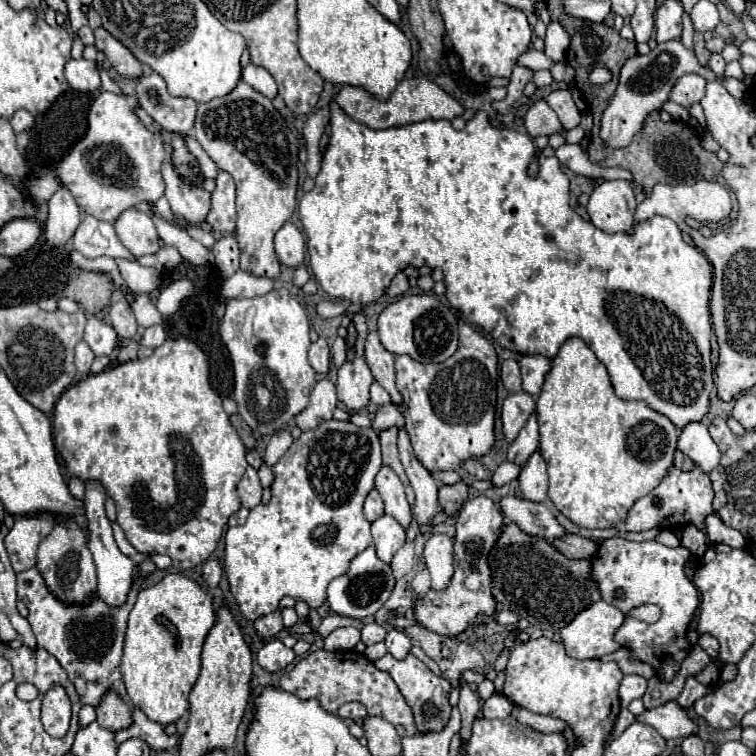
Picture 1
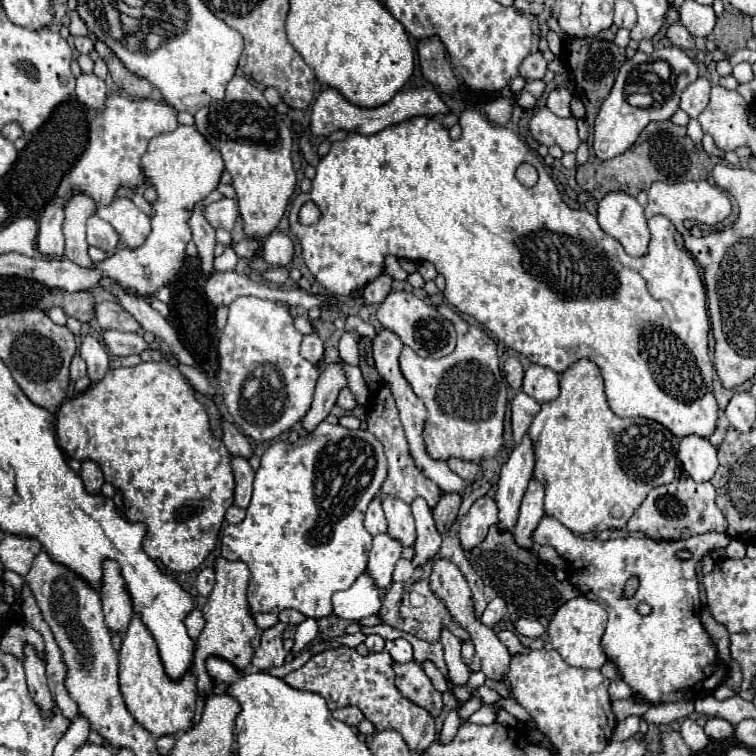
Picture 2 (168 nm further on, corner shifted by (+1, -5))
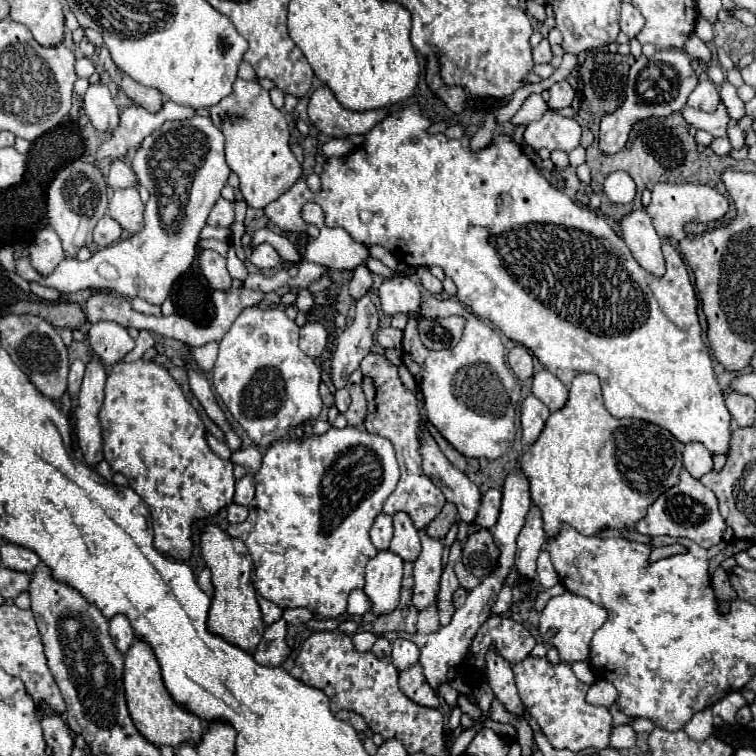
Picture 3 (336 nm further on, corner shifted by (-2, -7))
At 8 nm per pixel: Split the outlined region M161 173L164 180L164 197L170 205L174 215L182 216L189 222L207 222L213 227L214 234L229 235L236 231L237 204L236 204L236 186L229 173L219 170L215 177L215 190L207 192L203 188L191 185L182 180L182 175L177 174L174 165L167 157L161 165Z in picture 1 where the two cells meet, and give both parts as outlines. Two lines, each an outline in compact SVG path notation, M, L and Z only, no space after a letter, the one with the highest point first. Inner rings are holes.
M169 157L163 160L161 173L165 187L164 197L167 198L172 213L189 222L203 222L211 208L210 192L184 182L182 175L174 170Z
M219 170L215 190L210 192L211 208L204 221L213 227L214 234L229 235L236 231L236 186L229 173Z

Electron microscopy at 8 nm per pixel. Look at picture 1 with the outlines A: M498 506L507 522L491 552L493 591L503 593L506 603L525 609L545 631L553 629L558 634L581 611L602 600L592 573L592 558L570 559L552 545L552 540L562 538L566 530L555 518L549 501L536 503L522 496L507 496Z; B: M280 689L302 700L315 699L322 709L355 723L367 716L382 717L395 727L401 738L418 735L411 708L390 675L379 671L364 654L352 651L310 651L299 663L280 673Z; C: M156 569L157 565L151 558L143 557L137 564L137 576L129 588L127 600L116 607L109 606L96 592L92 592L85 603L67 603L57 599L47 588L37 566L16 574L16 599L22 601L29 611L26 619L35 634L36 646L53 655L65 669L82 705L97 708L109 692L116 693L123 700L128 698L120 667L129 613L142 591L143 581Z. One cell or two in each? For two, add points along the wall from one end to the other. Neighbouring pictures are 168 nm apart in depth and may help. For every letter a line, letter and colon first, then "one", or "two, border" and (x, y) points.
A: two, border (507, 521), (514, 522), (524, 532), (540, 536), (550, 542)
B: two, border (337, 713), (336, 711), (345, 702), (358, 701), (364, 706), (368, 715)
C: one

